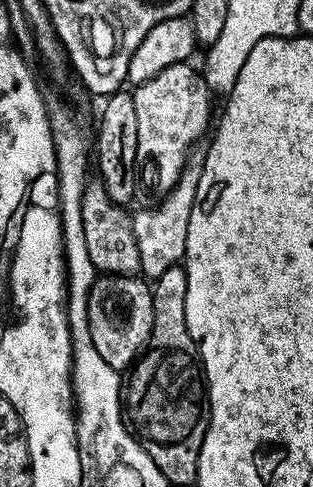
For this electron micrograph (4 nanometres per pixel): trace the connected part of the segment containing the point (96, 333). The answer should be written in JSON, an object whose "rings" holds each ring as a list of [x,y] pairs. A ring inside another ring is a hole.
{"rings":[[[99,275],[86,298],[86,309],[92,346],[96,346],[100,358],[113,368],[129,369],[137,361],[152,331],[151,285],[137,275]]]}

